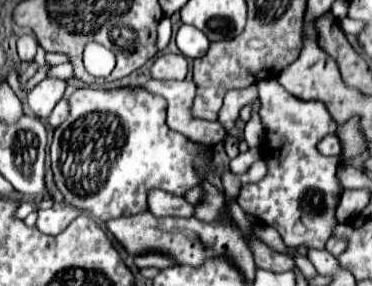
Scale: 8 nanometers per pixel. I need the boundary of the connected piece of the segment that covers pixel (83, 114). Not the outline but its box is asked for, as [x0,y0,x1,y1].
[51,87,211,221]

